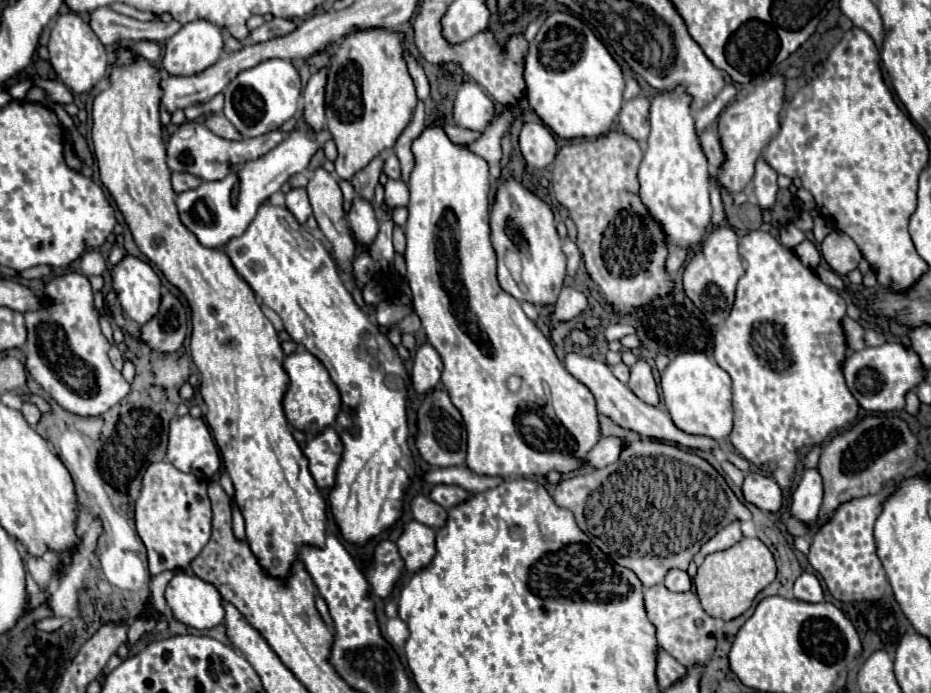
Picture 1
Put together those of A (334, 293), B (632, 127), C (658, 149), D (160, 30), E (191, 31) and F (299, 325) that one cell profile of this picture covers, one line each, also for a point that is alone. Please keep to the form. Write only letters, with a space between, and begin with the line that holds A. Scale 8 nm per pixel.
A F
B
C
D
E

